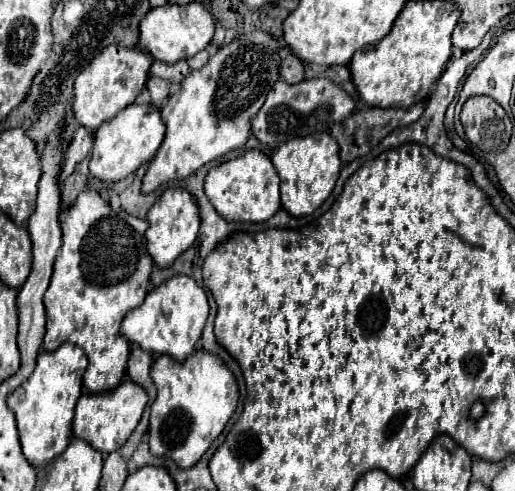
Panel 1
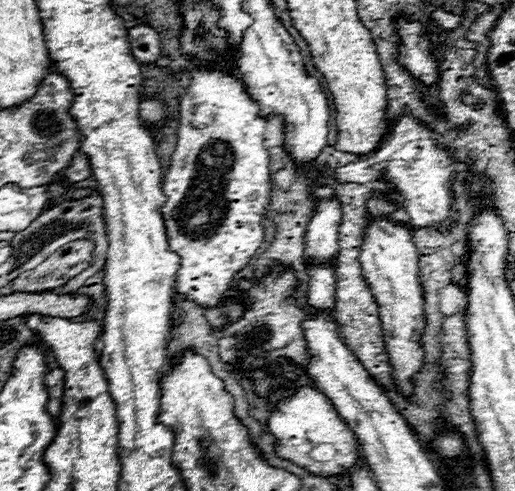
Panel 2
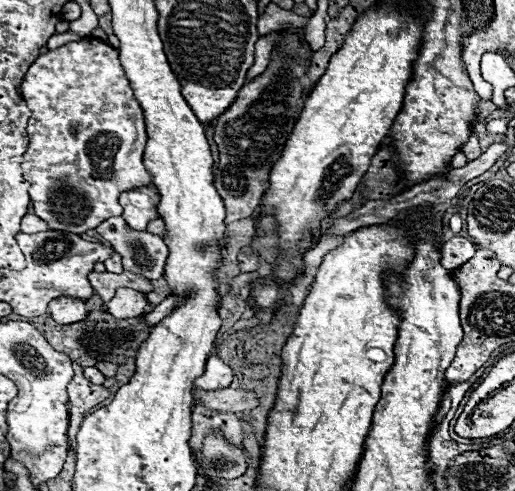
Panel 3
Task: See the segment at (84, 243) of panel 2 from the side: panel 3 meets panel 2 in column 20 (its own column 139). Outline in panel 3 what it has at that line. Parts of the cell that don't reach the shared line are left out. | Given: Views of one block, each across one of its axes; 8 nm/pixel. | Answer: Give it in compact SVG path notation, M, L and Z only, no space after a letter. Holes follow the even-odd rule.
M124 270L122 274L112 274L112 272L92 272L90 276L90 284L96 290L96 294L108 302L114 296L116 288L132 288L138 292L150 292L152 290L152 282L148 278L144 278L142 274L132 274L130 270Z

